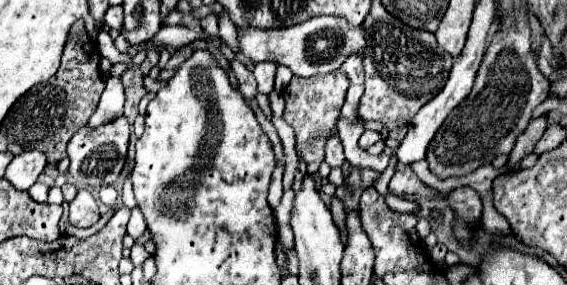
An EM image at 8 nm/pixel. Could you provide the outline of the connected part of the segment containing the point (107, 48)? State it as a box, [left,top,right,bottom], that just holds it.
[96,30,131,64]

